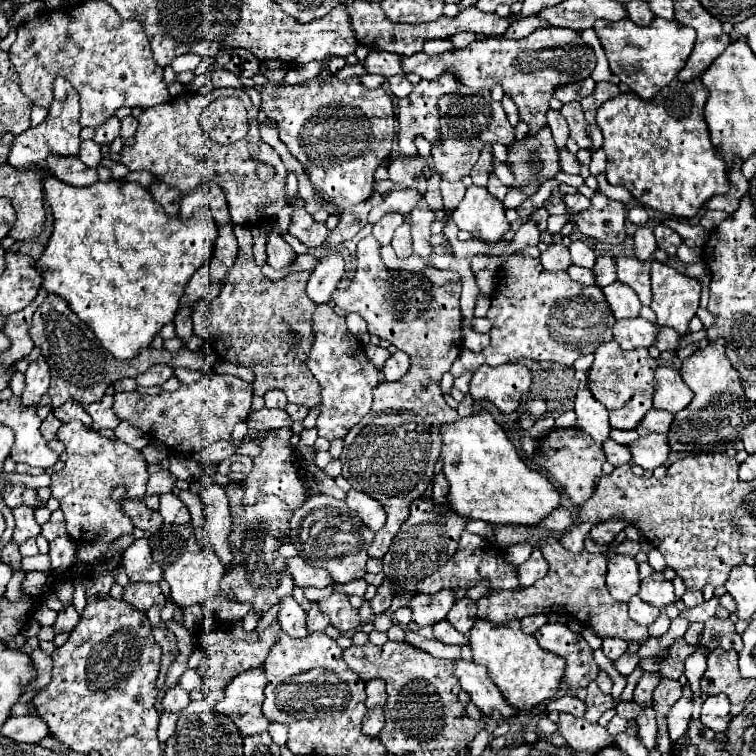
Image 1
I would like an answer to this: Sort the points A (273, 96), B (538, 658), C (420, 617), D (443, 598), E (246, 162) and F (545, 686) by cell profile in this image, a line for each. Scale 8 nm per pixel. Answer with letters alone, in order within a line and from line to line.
A
B F
C D
E

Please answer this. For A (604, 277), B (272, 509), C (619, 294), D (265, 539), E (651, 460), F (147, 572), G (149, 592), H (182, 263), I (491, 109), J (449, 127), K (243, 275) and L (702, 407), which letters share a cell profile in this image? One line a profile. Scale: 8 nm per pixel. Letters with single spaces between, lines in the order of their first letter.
A
B D
C
E
F
G
H
I J
K
L

